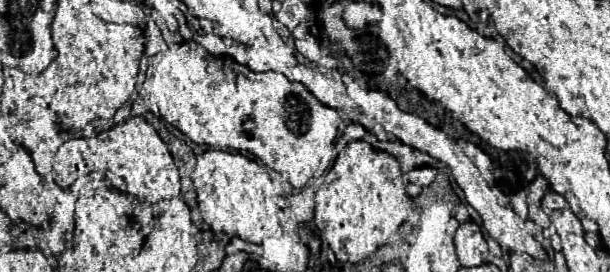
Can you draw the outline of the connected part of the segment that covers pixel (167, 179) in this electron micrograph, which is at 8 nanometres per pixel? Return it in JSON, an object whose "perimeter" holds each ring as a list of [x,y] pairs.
{"perimeter":[[[130,117],[128,121],[102,131],[94,141],[86,143],[84,139],[70,139],[62,143],[52,157],[52,169],[46,179],[60,189],[68,189],[78,173],[88,173],[92,169],[102,171],[114,191],[132,195],[138,201],[156,203],[180,195],[180,177],[172,163],[170,151],[140,117]]]}

